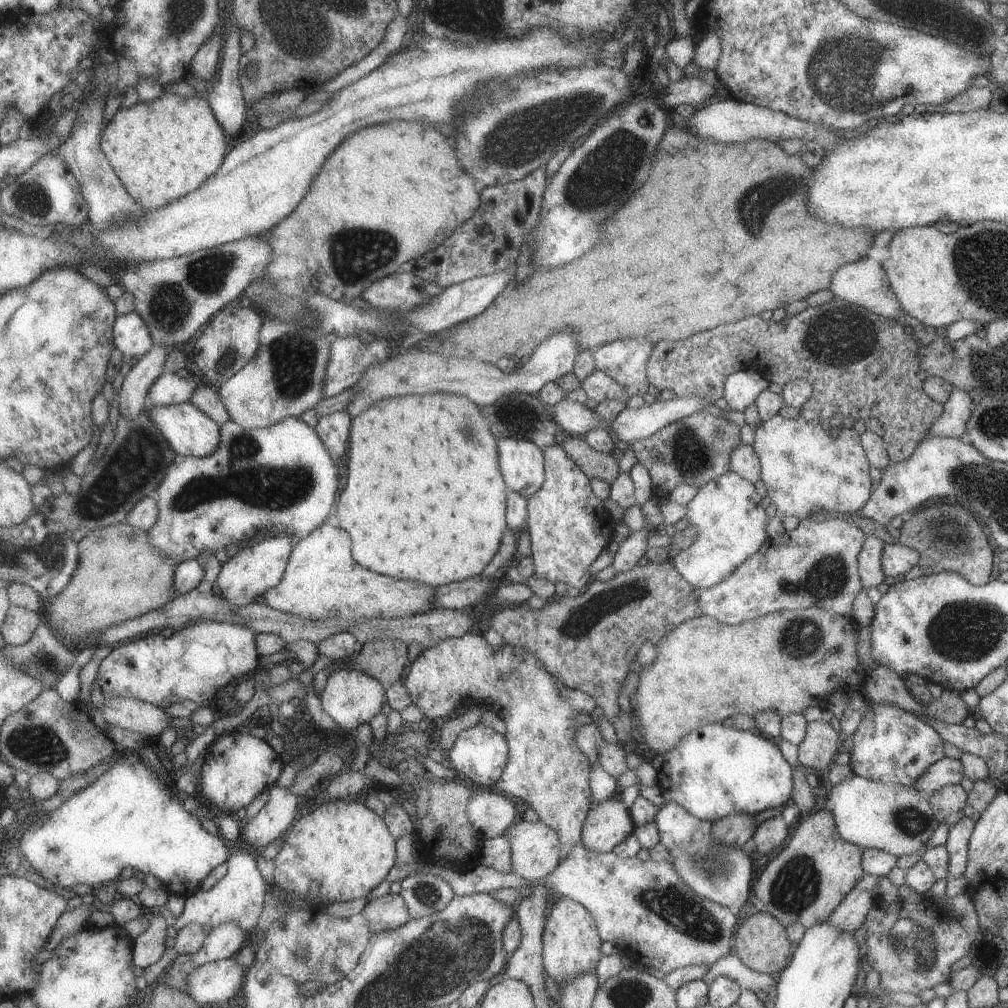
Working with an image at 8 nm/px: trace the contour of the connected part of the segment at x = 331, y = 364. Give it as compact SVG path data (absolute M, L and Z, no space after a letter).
M335 337L330 342L328 361L322 380L322 396L332 397L349 389L364 370L375 362L384 361L392 345L386 338L376 337L368 344L359 337Z

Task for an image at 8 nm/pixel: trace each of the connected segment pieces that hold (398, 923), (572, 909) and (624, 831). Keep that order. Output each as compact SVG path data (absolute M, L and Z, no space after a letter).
M397 892L368 900L361 913L371 933L397 929L410 920L407 906Z
M558 897L550 907L547 906L542 931L542 966L555 985L561 986L567 978L596 970L597 962L602 956L601 944L595 922L581 904L566 897Z
M619 800L593 802L587 810L580 842L591 852L606 854L633 833L628 809Z

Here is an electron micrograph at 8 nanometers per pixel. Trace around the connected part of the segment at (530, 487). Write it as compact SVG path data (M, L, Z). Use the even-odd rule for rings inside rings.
M513 437L497 438L498 465L506 488L518 492L526 500L541 488L544 477L544 458L542 450L535 443Z

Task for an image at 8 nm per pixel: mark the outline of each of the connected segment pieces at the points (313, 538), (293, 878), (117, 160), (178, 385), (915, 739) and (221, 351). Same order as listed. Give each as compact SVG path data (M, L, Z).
M326 523L316 526L290 550L281 580L262 594L272 609L318 621L343 617L348 621L398 619L426 613L434 608L432 586L380 575L358 565L350 551L345 530Z
M331 800L315 808L311 814L298 816L290 829L278 841L279 849L273 859L273 883L285 892L310 898L320 903L346 902L366 898L367 894L385 879L395 865L395 842L381 817L359 802Z
M165 89L156 99L138 100L127 108L118 109L107 121L100 136L101 152L107 157L126 192L144 209L164 207L201 186L205 179L217 172L230 144L209 103L200 94L182 97Z
M161 373L150 384L147 403L153 405L178 405L189 400L196 389L191 376L179 378L174 373Z
M868 704L865 714L862 716L856 731L853 731L852 747L849 751L849 768L853 775L861 776L873 782L899 784L911 786L917 782L917 778L931 767L931 764L943 758L942 738L919 717L905 712L895 705Z
M241 299L219 309L199 330L199 338L193 344L193 362L209 386L219 387L256 355L261 325L259 314Z

